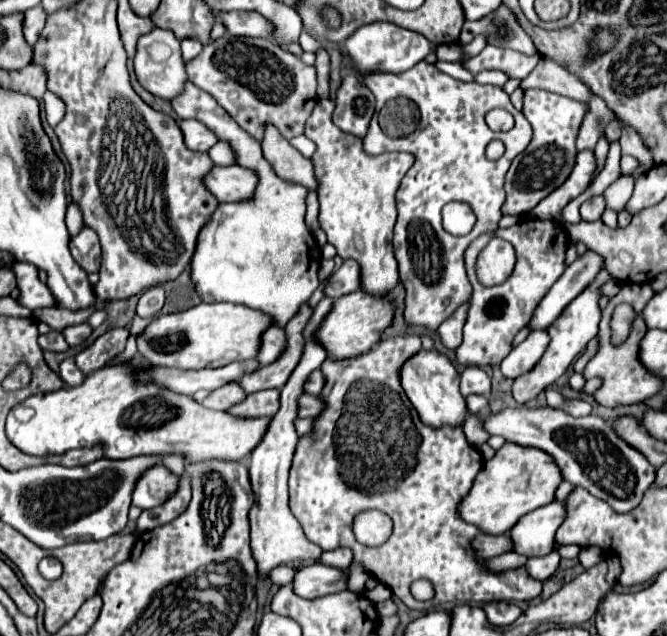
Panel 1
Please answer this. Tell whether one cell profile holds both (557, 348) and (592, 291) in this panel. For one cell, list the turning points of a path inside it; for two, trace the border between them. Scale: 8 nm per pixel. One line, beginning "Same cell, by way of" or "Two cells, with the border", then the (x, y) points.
Same cell, by way of (570, 337)

